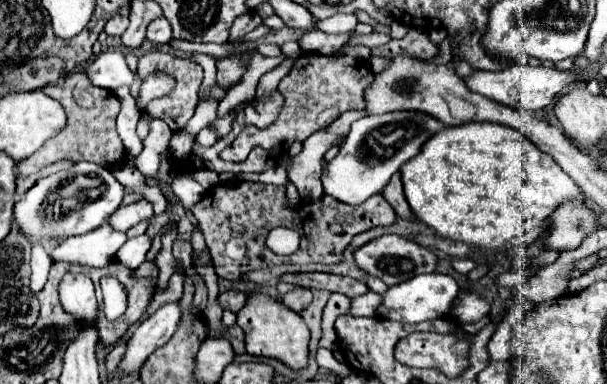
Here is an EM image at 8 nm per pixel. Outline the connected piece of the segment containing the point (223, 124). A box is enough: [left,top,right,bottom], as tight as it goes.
[209,100,251,138]

